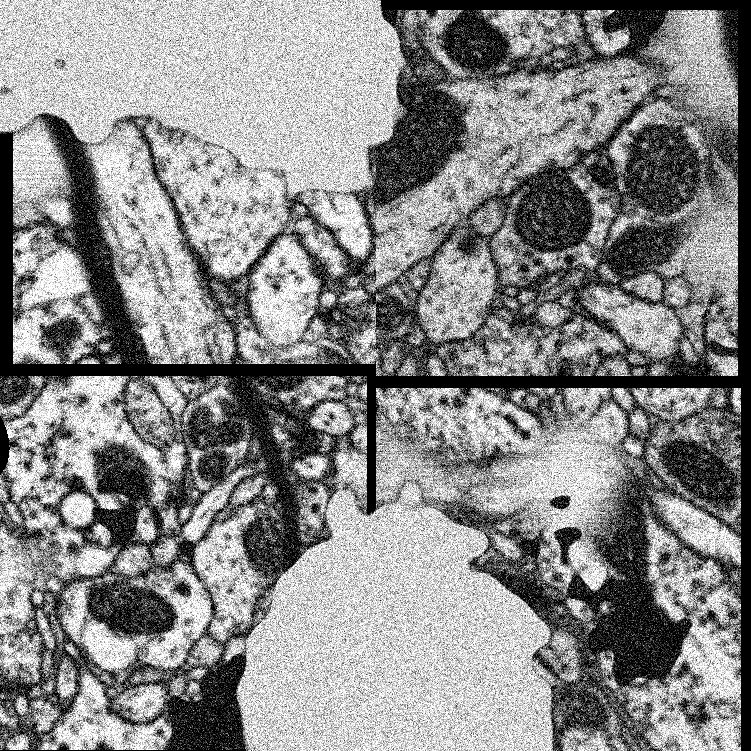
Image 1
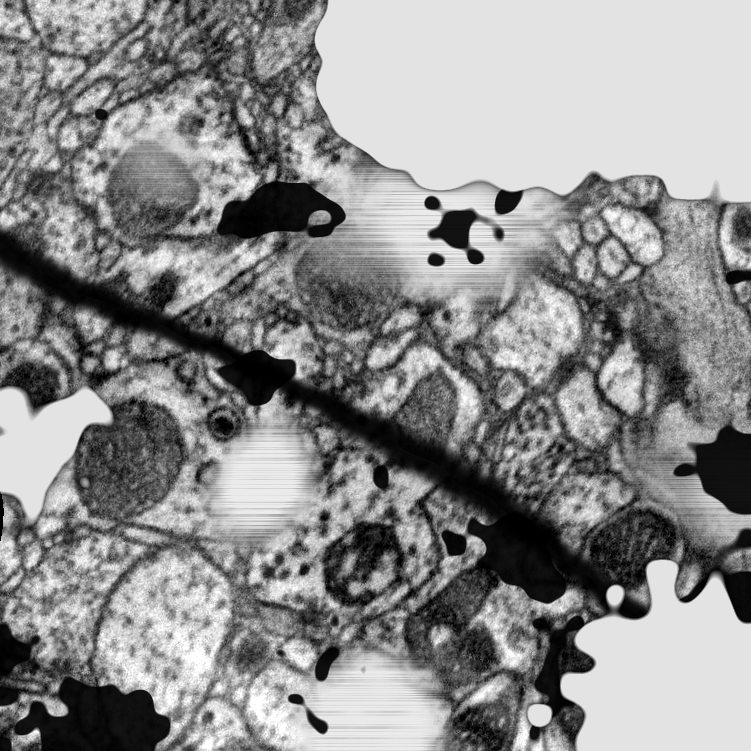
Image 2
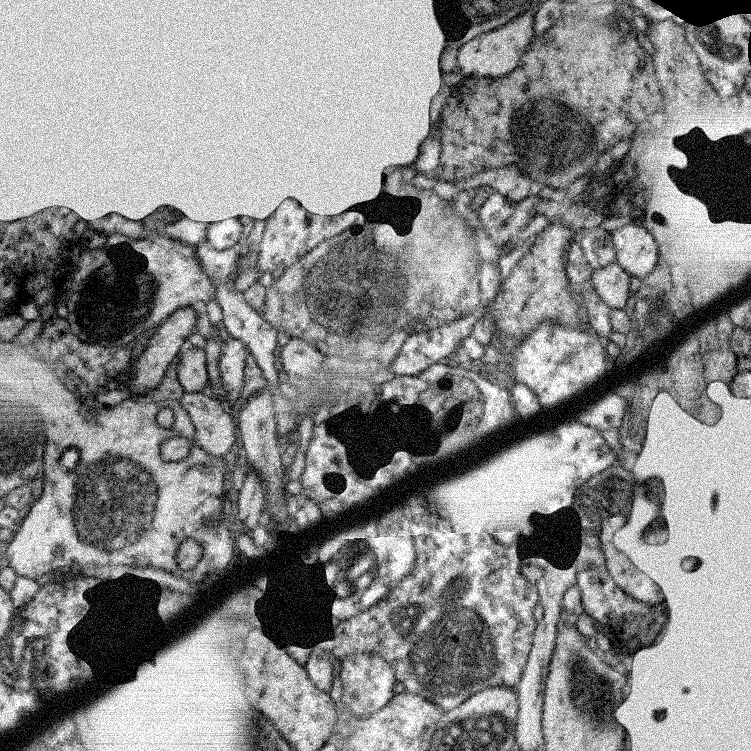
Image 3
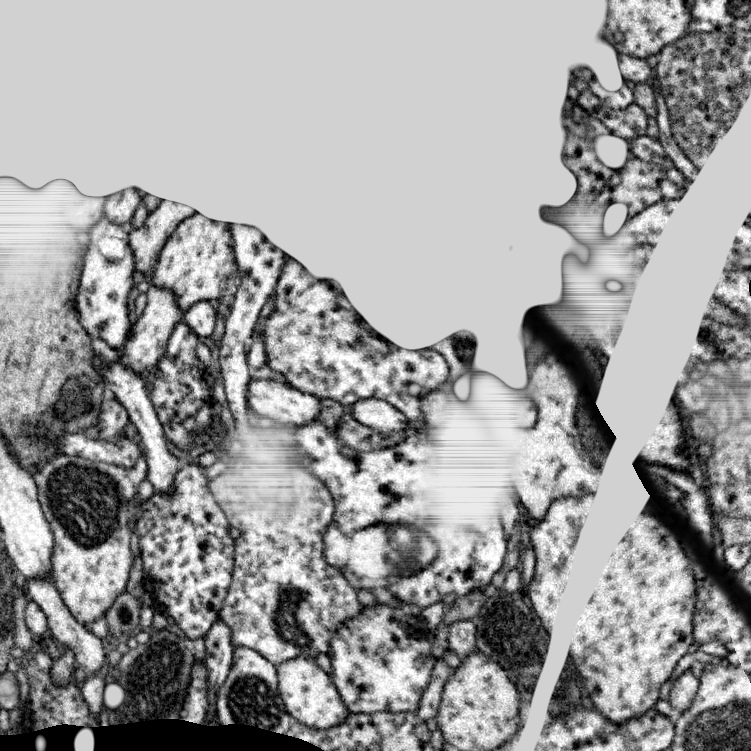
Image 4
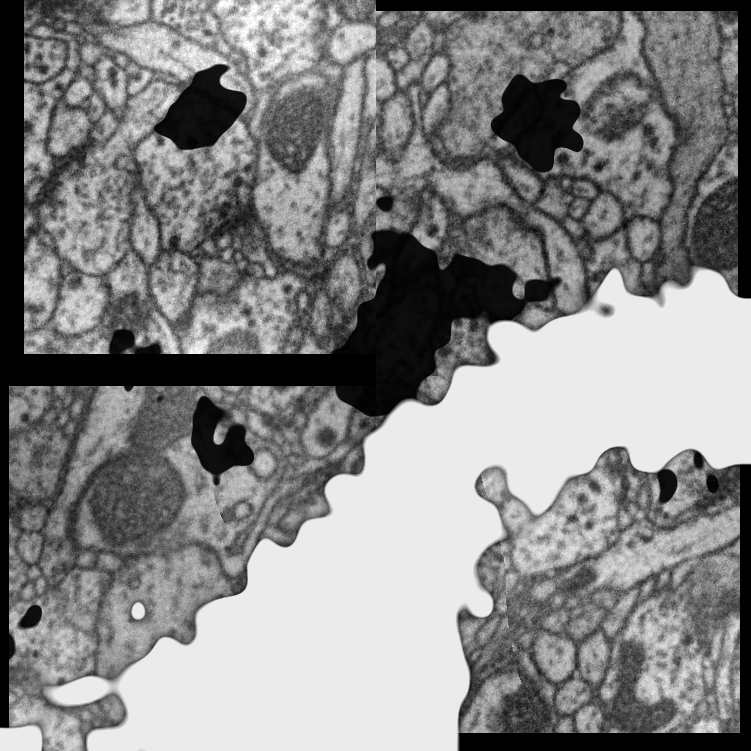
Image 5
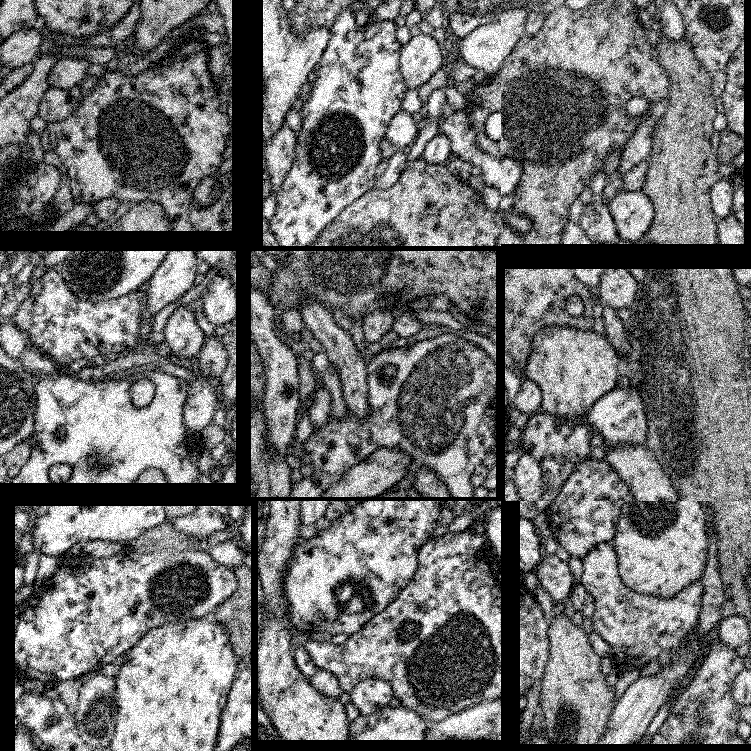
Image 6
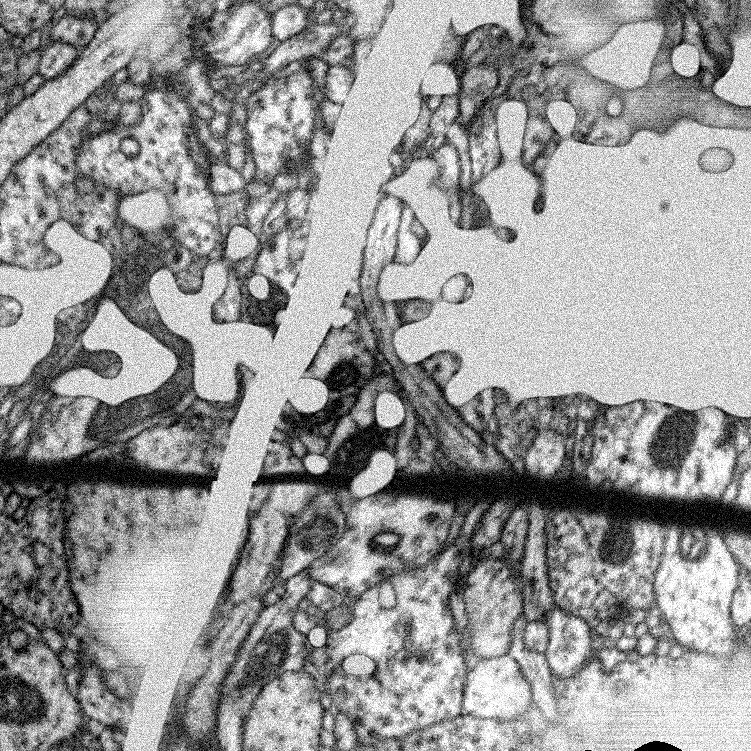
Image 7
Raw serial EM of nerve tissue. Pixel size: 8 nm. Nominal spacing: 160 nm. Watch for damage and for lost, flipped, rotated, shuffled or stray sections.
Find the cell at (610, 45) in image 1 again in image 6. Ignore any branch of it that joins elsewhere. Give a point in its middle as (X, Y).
(383, 469)

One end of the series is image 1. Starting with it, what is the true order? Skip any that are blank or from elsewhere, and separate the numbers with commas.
1, 7, 5, 4, 2, 3, 6

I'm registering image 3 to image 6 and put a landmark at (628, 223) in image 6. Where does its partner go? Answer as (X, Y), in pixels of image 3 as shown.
(633, 254)

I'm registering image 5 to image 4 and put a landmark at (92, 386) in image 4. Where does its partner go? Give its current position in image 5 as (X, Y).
(287, 1)

